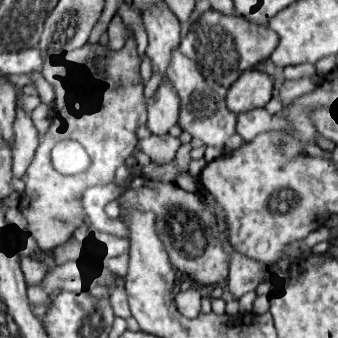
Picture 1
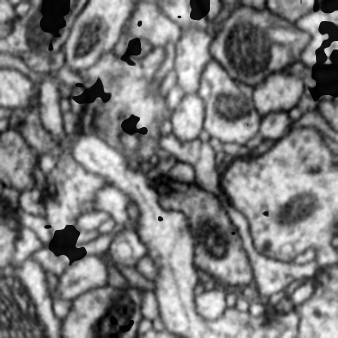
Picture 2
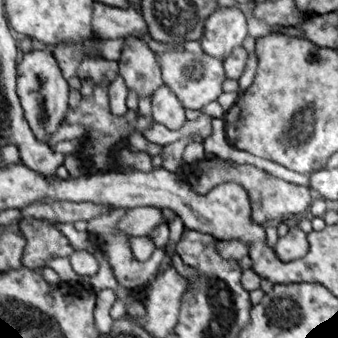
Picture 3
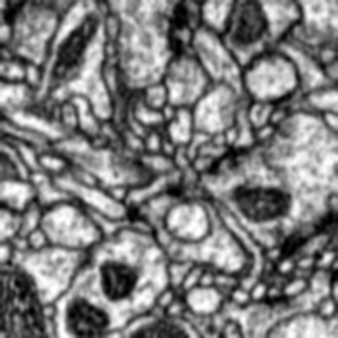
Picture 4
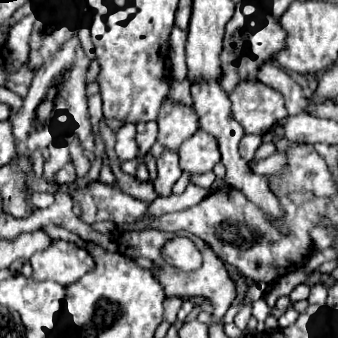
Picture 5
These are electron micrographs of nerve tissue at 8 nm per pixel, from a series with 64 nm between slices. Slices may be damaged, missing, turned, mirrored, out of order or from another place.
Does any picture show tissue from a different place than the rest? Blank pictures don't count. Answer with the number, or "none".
none

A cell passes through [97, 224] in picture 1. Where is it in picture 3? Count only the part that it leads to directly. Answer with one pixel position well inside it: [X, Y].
[139, 221]

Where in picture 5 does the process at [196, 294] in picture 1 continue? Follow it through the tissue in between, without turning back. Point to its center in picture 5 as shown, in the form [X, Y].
[195, 334]

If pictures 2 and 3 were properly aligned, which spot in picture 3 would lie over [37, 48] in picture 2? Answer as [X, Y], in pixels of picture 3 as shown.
[2, 135]

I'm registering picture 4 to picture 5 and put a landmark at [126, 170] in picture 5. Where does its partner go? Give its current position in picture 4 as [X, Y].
[137, 137]

